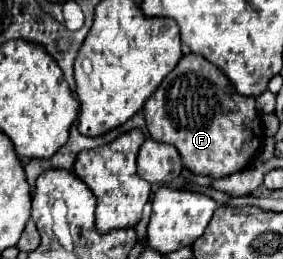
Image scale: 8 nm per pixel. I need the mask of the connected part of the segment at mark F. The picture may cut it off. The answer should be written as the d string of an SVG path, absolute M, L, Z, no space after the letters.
M192 52L180 58L178 66L146 100L142 112L152 140L176 146L184 166L194 174L230 176L246 168L264 142L254 98L236 94L236 88L218 66Z

